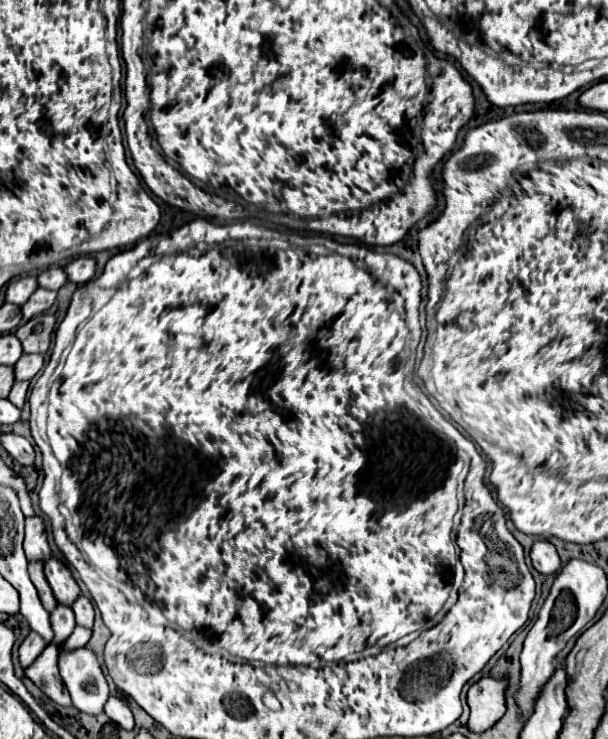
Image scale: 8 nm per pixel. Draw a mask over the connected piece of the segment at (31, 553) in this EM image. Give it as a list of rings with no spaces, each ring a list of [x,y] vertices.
[[[29,517],[25,521],[25,541],[23,551],[27,555],[27,561],[47,561],[51,557],[51,549],[47,543],[47,533],[43,527],[43,519]]]

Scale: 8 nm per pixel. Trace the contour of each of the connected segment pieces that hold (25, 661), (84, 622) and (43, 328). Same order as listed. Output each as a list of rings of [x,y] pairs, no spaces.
[[[31,631],[25,641],[21,643],[19,647],[19,661],[21,661],[21,667],[27,669],[35,659],[37,655],[41,655],[41,651],[47,647],[47,643],[43,643],[43,639],[39,639],[39,635],[35,635],[35,631]]]
[[[79,595],[79,599],[73,603],[73,613],[75,613],[75,621],[79,627],[87,627],[91,629],[93,627],[93,617],[95,617],[95,611],[93,611],[93,605],[87,597]]]
[[[37,315],[33,319],[29,319],[25,325],[21,325],[15,335],[17,339],[27,339],[29,343],[23,343],[23,351],[25,353],[41,353],[45,355],[49,345],[51,345],[51,331],[55,325],[55,317],[53,315]]]

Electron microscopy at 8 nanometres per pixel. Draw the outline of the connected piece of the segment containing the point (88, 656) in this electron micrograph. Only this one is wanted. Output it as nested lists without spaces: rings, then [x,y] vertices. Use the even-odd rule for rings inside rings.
[[[81,647],[65,655],[61,653],[59,673],[77,711],[87,715],[99,715],[103,711],[109,699],[109,687],[93,651]]]

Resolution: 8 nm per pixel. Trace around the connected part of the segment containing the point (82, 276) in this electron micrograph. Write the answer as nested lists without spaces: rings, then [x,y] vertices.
[[[91,257],[73,259],[71,263],[67,263],[63,267],[63,271],[67,275],[67,281],[83,285],[83,283],[87,283],[95,275],[95,259],[91,259]]]

